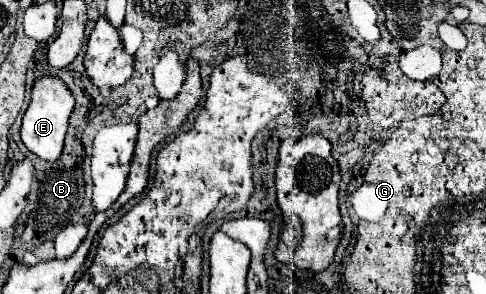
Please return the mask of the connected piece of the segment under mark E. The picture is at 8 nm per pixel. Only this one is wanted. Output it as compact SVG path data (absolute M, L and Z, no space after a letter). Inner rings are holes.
M45 76L35 80L31 102L23 116L23 126L21 126L21 142L25 144L25 148L31 150L41 160L55 162L63 150L63 138L69 126L69 116L73 112L73 106L75 106L75 98L59 78Z

